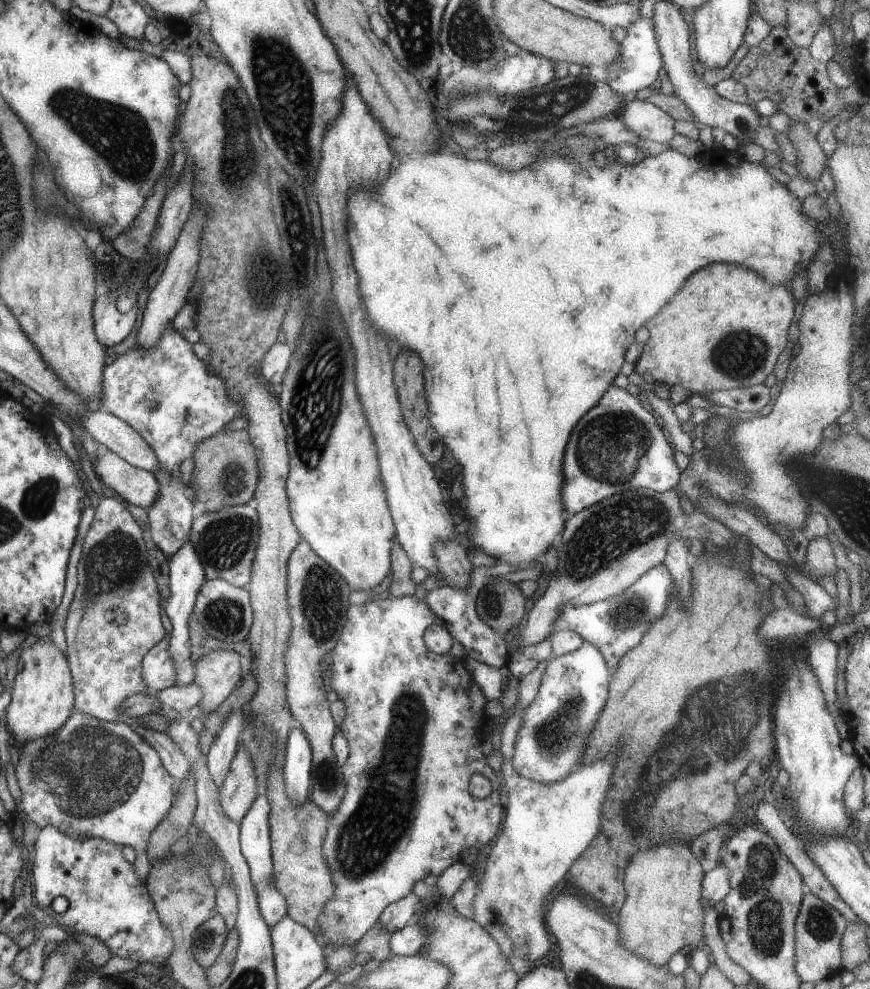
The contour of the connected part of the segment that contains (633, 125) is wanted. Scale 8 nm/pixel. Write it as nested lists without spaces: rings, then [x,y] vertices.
[[[631,96],[624,105],[624,113],[620,120],[641,140],[650,140],[667,145],[677,133],[675,122],[670,114],[660,107],[650,104],[645,98]]]

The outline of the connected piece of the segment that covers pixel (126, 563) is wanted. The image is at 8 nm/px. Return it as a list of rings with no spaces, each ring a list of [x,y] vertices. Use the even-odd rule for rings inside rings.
[[[101,496],[95,509],[94,520],[92,520],[86,538],[84,538],[77,566],[78,584],[65,624],[67,640],[65,654],[73,678],[74,708],[91,714],[94,718],[126,723],[134,730],[140,730],[140,733],[143,733],[142,738],[159,754],[162,766],[179,782],[191,768],[186,754],[178,750],[176,742],[168,734],[144,728],[140,724],[140,717],[128,716],[128,714],[124,714],[124,710],[120,710],[125,698],[140,692],[140,690],[148,691],[148,686],[143,684],[142,658],[152,650],[157,642],[160,642],[160,639],[168,634],[163,626],[167,621],[161,606],[161,597],[158,594],[158,584],[156,584],[156,578],[150,570],[150,560],[146,544],[144,544],[143,532],[130,511],[122,503],[114,497]]]

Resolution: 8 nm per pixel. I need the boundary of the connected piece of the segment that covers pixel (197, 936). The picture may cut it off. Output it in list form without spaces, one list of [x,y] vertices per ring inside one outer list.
[[[216,914],[203,922],[192,933],[192,952],[196,962],[202,968],[210,968],[218,954],[222,952],[229,928],[224,924],[224,918]]]

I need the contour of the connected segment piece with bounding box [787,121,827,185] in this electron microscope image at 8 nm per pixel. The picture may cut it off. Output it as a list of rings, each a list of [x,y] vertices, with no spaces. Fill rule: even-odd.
[[[792,122],[787,137],[794,144],[796,154],[798,154],[798,167],[800,176],[806,180],[816,180],[819,185],[819,178],[826,166],[826,154],[816,140],[816,134],[808,128],[807,122]]]

